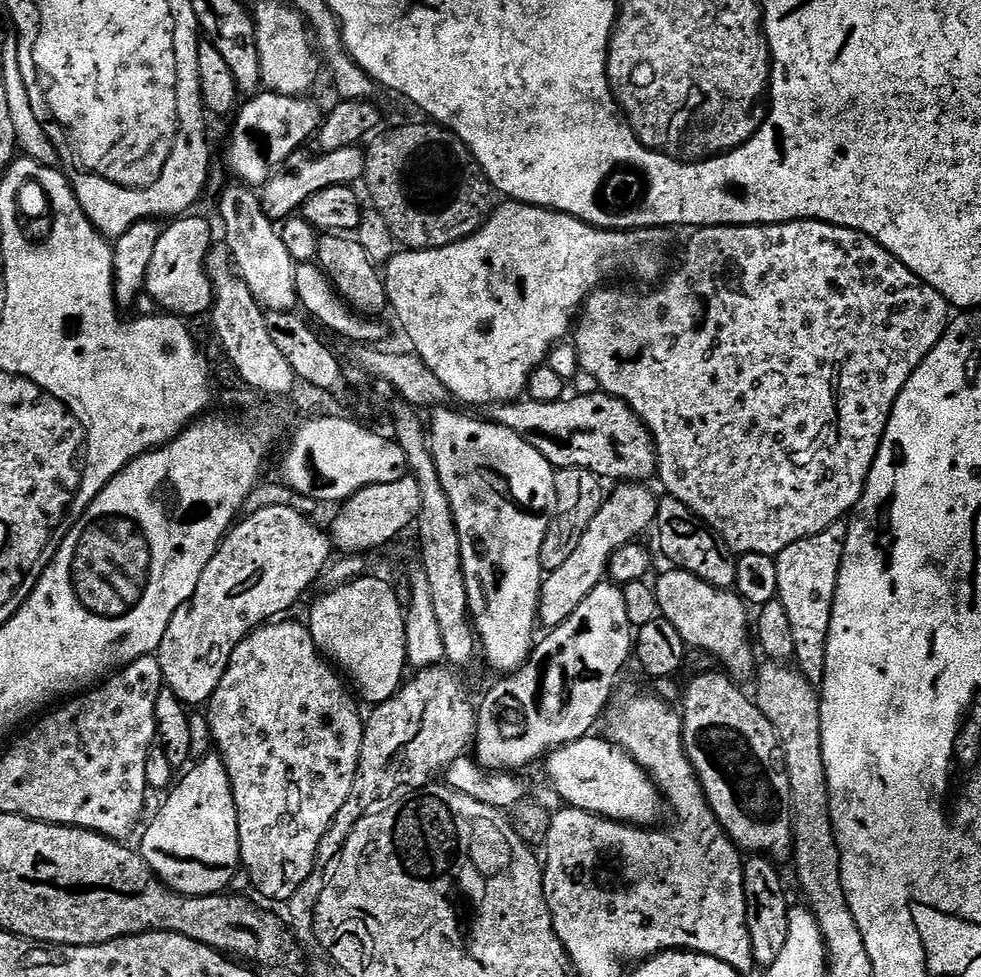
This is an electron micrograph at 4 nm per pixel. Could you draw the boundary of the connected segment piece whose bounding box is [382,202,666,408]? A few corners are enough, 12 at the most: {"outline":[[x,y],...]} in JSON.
{"outline":[[504,202],[382,272],[451,399],[499,406],[663,228]]}

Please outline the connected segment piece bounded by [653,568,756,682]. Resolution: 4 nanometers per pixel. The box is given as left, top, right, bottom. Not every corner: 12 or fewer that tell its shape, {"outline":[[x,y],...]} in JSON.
{"outline":[[688,571],[653,585],[659,615],[738,682],[755,673],[733,591]]}

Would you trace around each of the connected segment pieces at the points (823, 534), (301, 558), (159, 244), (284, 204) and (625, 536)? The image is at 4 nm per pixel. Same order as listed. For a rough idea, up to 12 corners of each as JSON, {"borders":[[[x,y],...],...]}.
{"borders":[[[837,522],[774,557],[794,664],[824,683],[847,537]],[[268,504],[220,541],[158,649],[164,688],[207,705],[228,659],[334,556]],[[185,215],[156,240],[142,281],[177,318],[212,306],[209,221]],[[359,147],[300,154],[259,189],[268,220],[284,222],[314,194],[364,175]],[[639,483],[607,493],[570,558],[540,586],[538,620],[566,622],[616,549],[653,527]]]}

